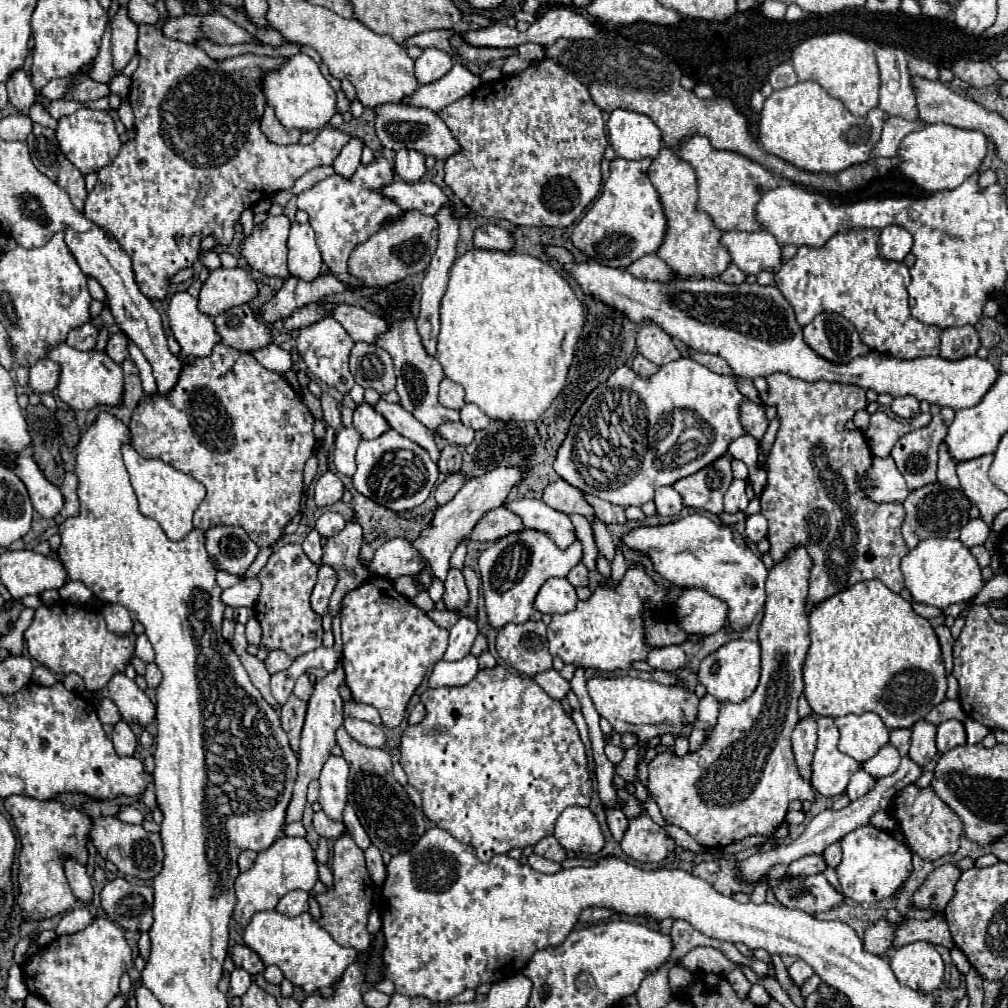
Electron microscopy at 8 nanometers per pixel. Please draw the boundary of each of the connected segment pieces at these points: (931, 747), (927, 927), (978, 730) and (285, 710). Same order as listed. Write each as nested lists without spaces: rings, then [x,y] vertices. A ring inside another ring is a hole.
[[[920,719],[912,727],[912,745],[910,745],[908,757],[924,767],[936,753],[938,753],[938,749],[936,749],[936,725]]]
[[[936,915],[930,921],[916,921],[916,919],[906,919],[896,933],[896,947],[914,943],[914,941],[928,941],[932,945],[942,945],[946,949],[954,947],[952,935],[948,929],[946,919],[943,915]]]
[[[966,719],[964,721],[964,727],[966,727],[966,733],[968,733],[968,743],[980,743],[988,733],[990,733],[990,729],[988,727],[984,727],[982,723],[978,723],[978,721],[974,721],[974,719]]]
[[[290,697],[280,707],[282,729],[288,733],[290,747],[292,747],[294,753],[298,753],[298,741],[300,741],[300,731],[302,731],[302,725],[304,725],[304,715],[306,715],[306,703],[298,697]]]

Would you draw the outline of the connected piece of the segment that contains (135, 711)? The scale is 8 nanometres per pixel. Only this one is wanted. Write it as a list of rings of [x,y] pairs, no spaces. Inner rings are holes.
[[[124,673],[114,675],[110,679],[110,683],[100,691],[100,695],[108,697],[116,703],[116,707],[126,723],[138,723],[138,725],[146,727],[154,721],[156,709],[154,709],[152,701]]]

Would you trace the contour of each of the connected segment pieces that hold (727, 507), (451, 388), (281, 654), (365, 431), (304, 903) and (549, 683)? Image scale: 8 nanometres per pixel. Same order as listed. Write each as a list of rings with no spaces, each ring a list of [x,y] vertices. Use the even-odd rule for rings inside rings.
[[[740,479],[732,481],[732,485],[724,495],[724,512],[734,514],[748,507],[748,497],[744,489],[746,489],[746,481]]]
[[[446,377],[440,383],[440,397],[438,399],[448,409],[462,409],[462,405],[466,403],[464,401],[464,389]]]
[[[278,649],[278,651],[270,651],[270,653],[268,653],[268,659],[266,659],[264,663],[266,663],[268,673],[274,675],[274,673],[278,673],[278,671],[288,669],[288,667],[292,665],[292,659],[290,659],[290,655],[286,655],[286,651]]]
[[[362,403],[354,411],[354,427],[364,439],[376,439],[390,429],[388,421],[374,409],[374,405]]]
[[[300,889],[290,891],[280,899],[276,911],[282,913],[282,915],[288,915],[288,917],[302,915],[302,913],[308,911],[308,899],[310,899],[308,891],[300,891]]]
[[[548,669],[548,671],[538,673],[534,677],[534,681],[554,699],[564,699],[566,693],[570,691],[570,683],[556,669]]]

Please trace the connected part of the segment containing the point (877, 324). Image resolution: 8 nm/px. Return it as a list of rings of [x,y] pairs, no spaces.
[[[860,229],[860,231],[850,231],[850,233],[838,233],[838,235],[834,235],[832,239],[826,241],[826,245],[824,245],[822,249],[800,247],[798,253],[796,253],[790,261],[786,261],[786,263],[782,265],[782,269],[776,273],[776,287],[782,291],[782,295],[786,297],[786,301],[794,307],[796,321],[800,323],[800,327],[808,325],[808,323],[810,323],[818,313],[822,313],[822,311],[826,311],[826,313],[838,313],[838,315],[846,317],[846,319],[858,329],[860,339],[862,339],[872,351],[888,353],[888,355],[898,357],[898,359],[918,359],[918,357],[926,357],[926,355],[938,355],[938,351],[940,351],[938,347],[940,347],[940,333],[942,333],[942,327],[938,327],[938,325],[926,325],[926,323],[922,323],[922,321],[918,321],[918,319],[912,317],[910,307],[908,307],[908,291],[906,291],[906,287],[910,285],[910,269],[908,269],[904,263],[900,263],[900,261],[882,259],[880,253],[878,253],[878,237],[880,237],[880,229]]]

